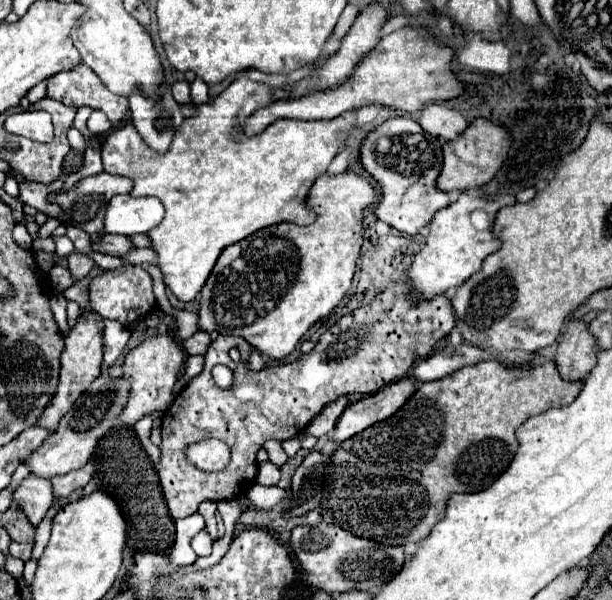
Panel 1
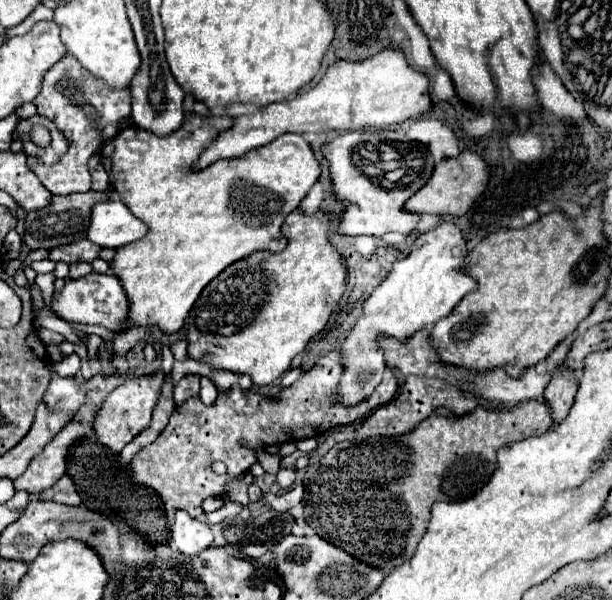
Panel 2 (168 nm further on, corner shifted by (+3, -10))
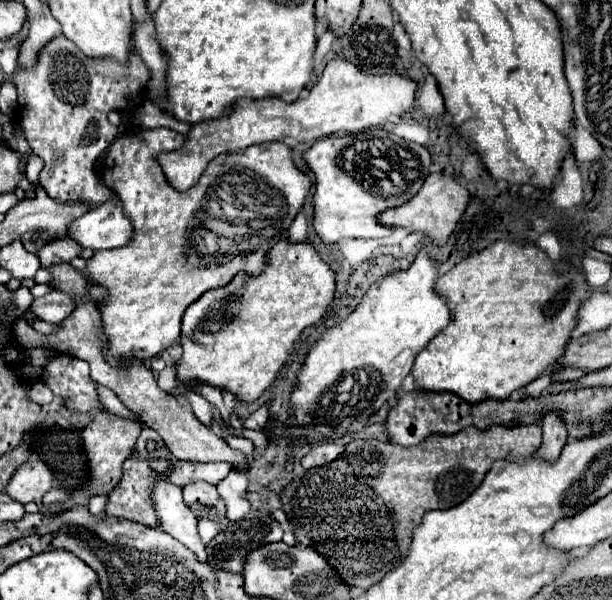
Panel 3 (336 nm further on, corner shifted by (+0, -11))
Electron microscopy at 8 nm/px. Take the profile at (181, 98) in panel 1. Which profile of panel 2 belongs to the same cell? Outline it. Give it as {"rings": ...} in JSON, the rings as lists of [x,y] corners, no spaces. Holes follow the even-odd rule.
{"rings":[[[188,113],[184,121],[172,135],[168,137],[156,137],[136,125],[122,129],[112,141],[106,141],[102,145],[100,157],[102,165],[106,167],[110,175],[110,185],[120,195],[122,203],[140,217],[150,229],[144,239],[138,239],[134,243],[128,243],[126,247],[120,247],[116,257],[112,259],[112,269],[116,277],[120,277],[124,291],[130,299],[130,323],[132,325],[152,325],[160,327],[164,333],[176,333],[182,329],[194,301],[202,293],[202,289],[230,263],[260,251],[282,251],[288,243],[288,239],[282,235],[282,223],[284,217],[300,205],[300,201],[306,197],[310,187],[320,177],[320,161],[316,159],[310,143],[298,135],[298,133],[284,133],[278,139],[274,139],[270,145],[258,147],[256,155],[254,151],[248,151],[234,159],[222,159],[218,163],[208,165],[206,169],[196,171],[194,161],[198,161],[200,153],[208,147],[210,141],[216,139],[216,135],[228,131],[232,127],[232,117],[228,113],[224,115],[210,115],[200,117],[196,113]],[[244,191],[244,205],[268,205],[268,219],[262,221],[250,211],[238,211],[236,209],[236,193]]]}

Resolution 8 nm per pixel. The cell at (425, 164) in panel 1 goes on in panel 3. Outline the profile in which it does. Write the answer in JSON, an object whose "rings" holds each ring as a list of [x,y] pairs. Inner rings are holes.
{"rings":[[[353,136],[323,138],[323,140],[317,140],[303,154],[305,164],[315,174],[315,180],[317,180],[315,194],[313,194],[313,228],[323,242],[339,242],[343,238],[383,238],[383,236],[389,236],[393,230],[381,226],[377,222],[377,214],[387,208],[405,204],[421,186],[421,180],[419,182],[413,180],[413,182],[409,182],[407,190],[397,196],[389,196],[389,198],[371,196],[357,180],[351,178],[349,172],[339,168],[339,156],[349,144],[353,144]]]}

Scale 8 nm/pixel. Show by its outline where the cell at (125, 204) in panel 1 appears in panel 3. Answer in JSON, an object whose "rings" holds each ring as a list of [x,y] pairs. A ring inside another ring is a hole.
{"rings":[[[119,198],[101,204],[101,208],[89,210],[81,218],[73,220],[73,224],[69,224],[69,236],[81,244],[81,248],[91,250],[121,248],[129,242],[131,234],[131,222],[123,216]]]}

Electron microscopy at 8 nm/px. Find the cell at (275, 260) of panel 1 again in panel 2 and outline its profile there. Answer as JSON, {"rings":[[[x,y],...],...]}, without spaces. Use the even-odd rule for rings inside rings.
{"rings":[[[294,209],[284,221],[284,235],[288,237],[284,251],[278,255],[270,251],[256,251],[254,255],[248,255],[246,259],[226,267],[218,279],[210,281],[186,319],[188,357],[202,359],[216,369],[248,373],[258,385],[276,381],[290,367],[292,359],[306,349],[308,341],[326,327],[332,311],[348,287],[344,257],[328,239],[332,231],[332,219],[334,213],[306,215],[302,209]]]}

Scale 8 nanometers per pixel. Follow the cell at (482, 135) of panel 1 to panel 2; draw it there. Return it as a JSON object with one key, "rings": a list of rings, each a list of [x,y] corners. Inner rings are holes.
{"rings":[[[466,149],[458,157],[450,157],[450,159],[440,161],[434,167],[430,181],[406,201],[406,209],[416,211],[416,213],[464,215],[472,207],[472,203],[482,195],[488,179],[490,179],[490,165],[476,151]]]}

